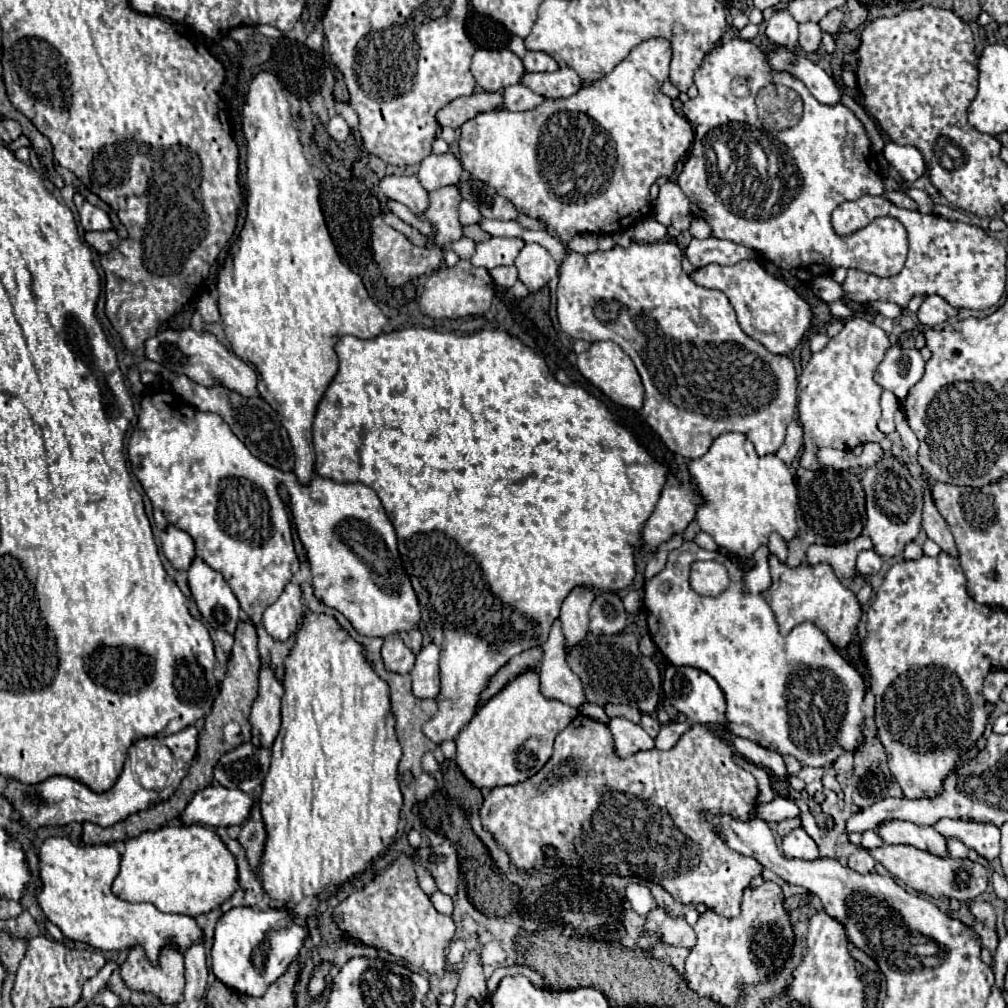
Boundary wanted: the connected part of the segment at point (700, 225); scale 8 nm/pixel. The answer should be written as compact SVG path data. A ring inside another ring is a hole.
M694 218L694 220L692 220L692 226L690 226L690 234L692 234L694 238L710 238L710 236L712 236L712 228L708 226L706 220Z

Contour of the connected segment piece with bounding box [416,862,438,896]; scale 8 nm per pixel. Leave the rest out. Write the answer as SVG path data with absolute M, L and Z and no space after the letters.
M416 862L416 874L418 874L418 884L420 884L420 888L428 894L428 896L432 896L438 888L436 888L436 882L434 882L434 878L428 874L428 870L424 868L424 866L420 866L418 862Z

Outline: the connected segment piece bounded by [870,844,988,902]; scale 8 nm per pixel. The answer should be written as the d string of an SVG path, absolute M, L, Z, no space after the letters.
M880 846L876 850L870 850L870 854L902 884L908 888L928 894L930 898L958 898L960 902L974 900L986 890L988 878L986 868L980 862L972 860L954 860L954 858L938 858L930 852L922 852L914 846Z

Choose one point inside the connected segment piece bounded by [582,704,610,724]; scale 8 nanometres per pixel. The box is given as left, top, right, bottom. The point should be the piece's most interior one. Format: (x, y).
(592, 710)

